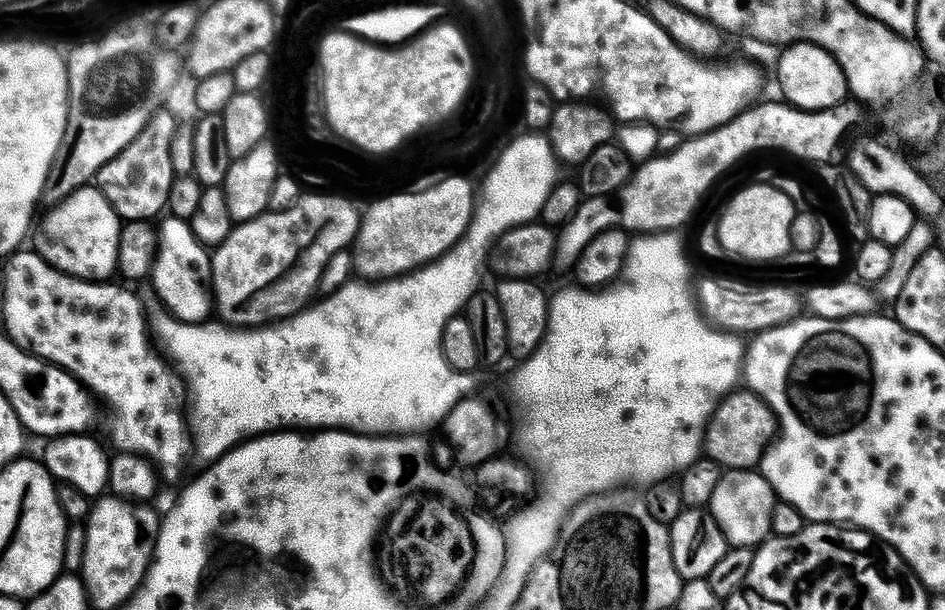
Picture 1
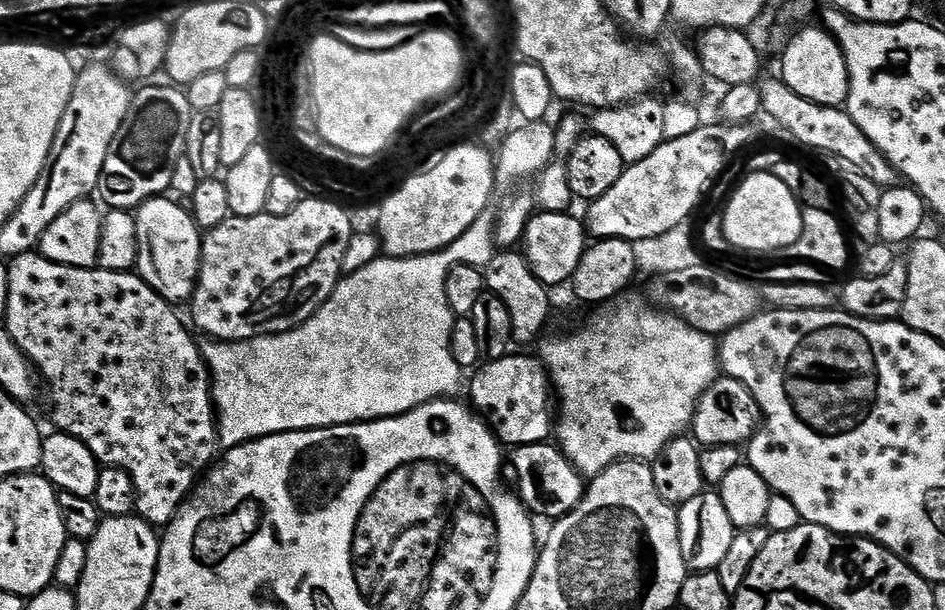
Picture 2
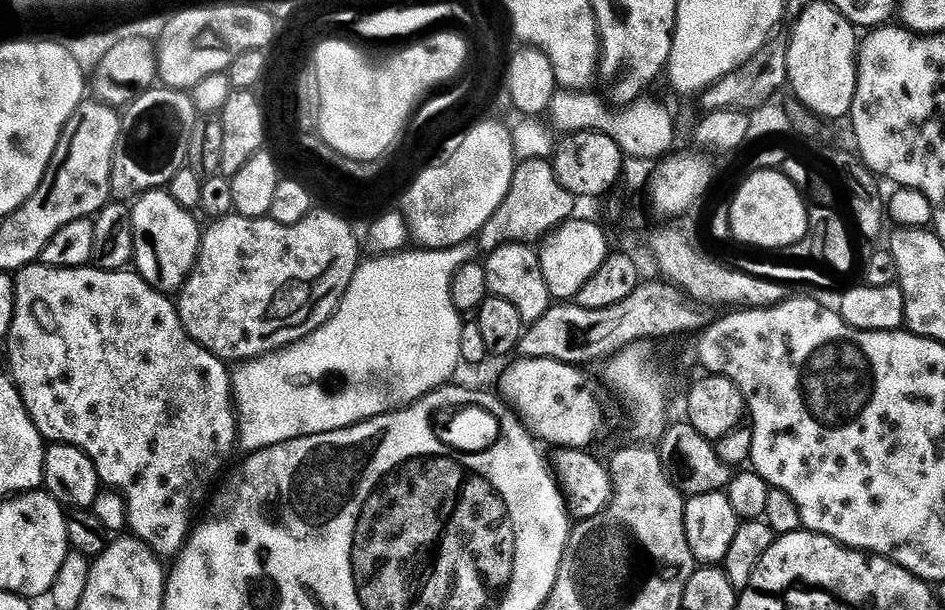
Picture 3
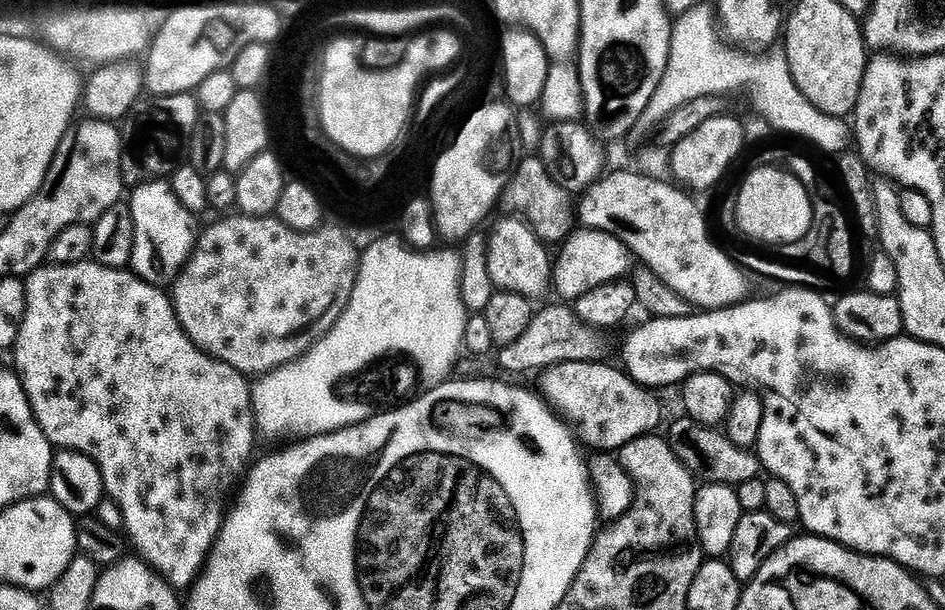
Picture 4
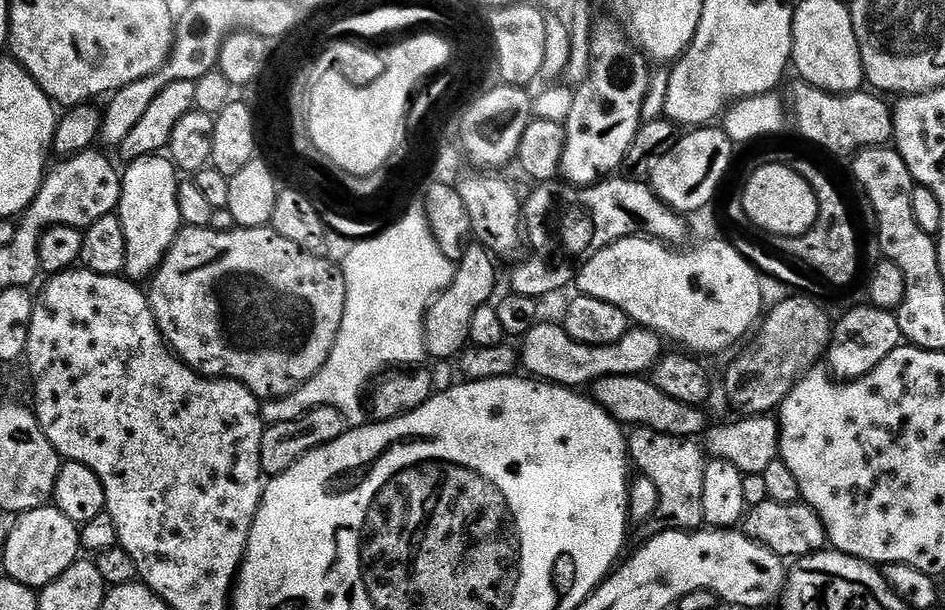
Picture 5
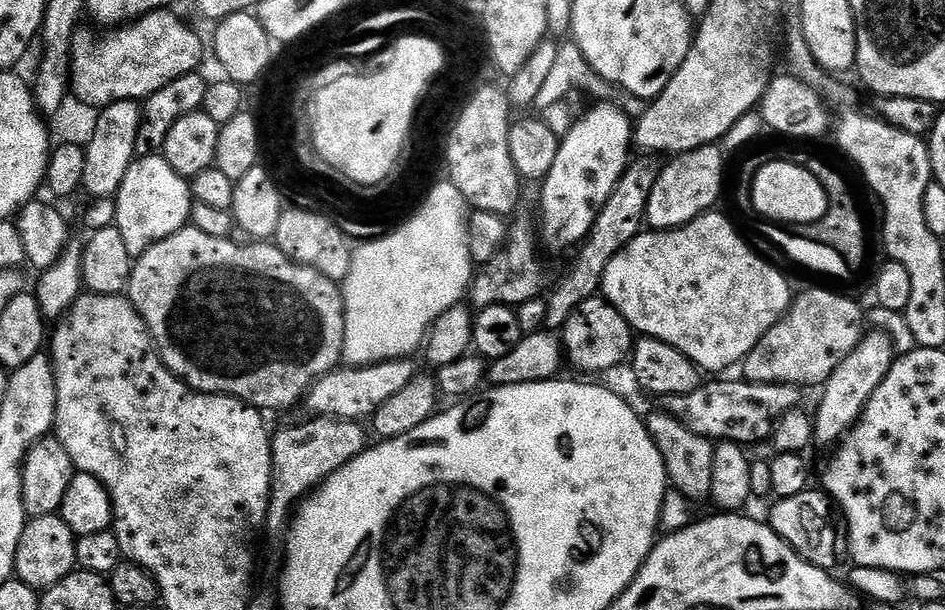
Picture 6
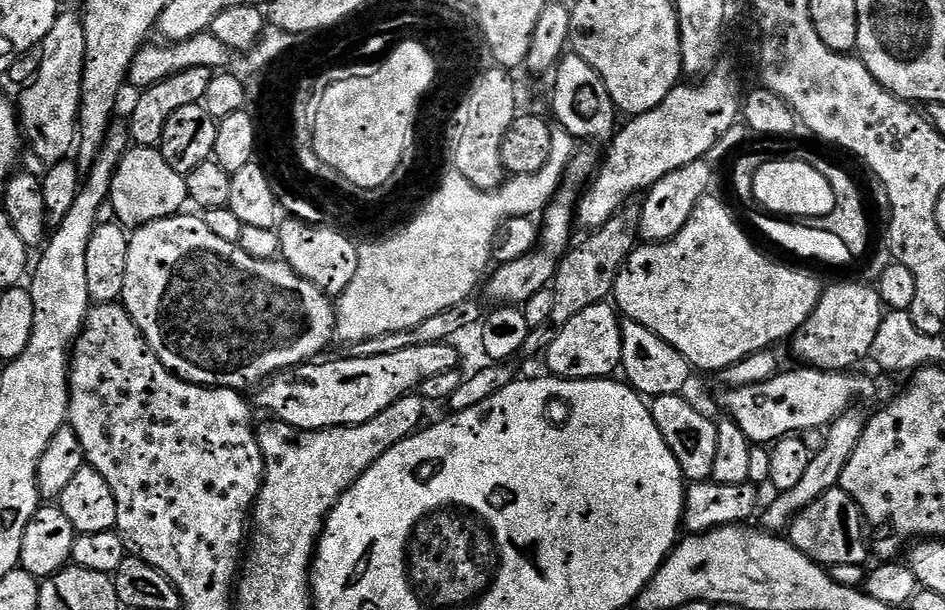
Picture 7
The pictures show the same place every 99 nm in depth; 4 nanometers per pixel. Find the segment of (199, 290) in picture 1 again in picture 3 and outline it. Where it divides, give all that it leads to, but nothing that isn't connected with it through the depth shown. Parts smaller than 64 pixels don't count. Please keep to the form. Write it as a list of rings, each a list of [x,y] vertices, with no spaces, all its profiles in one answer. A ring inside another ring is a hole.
[[[152,189],[149,192],[141,193],[135,200],[137,200],[136,204],[132,204],[130,209],[134,236],[134,254],[132,260],[137,275],[143,277],[152,288],[157,288],[166,294],[179,291],[196,264],[203,236],[201,225],[198,226],[193,217],[194,214],[189,209],[183,208],[178,204],[169,191]]]

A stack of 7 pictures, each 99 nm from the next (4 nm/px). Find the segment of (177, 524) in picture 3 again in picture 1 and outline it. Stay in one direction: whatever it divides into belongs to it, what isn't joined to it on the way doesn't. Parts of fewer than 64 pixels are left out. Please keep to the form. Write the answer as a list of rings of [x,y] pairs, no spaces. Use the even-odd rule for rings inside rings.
[[[35,250],[17,251],[15,254],[7,257],[4,268],[4,324],[7,335],[12,341],[24,351],[31,353],[33,356],[40,357],[49,364],[54,364],[63,368],[65,372],[76,378],[77,381],[93,397],[101,396],[114,411],[117,416],[112,420],[112,444],[116,447],[117,453],[132,453],[141,456],[151,462],[159,471],[164,471],[164,476],[168,480],[176,480],[184,472],[184,463],[191,457],[194,452],[194,432],[190,427],[190,420],[184,417],[184,411],[190,408],[190,388],[186,383],[185,377],[171,363],[167,364],[154,349],[148,345],[148,328],[150,332],[150,316],[144,313],[144,304],[128,288],[119,288],[116,282],[97,282],[95,280],[80,280],[76,276],[67,276],[66,273],[60,272],[52,265],[47,264]]]

